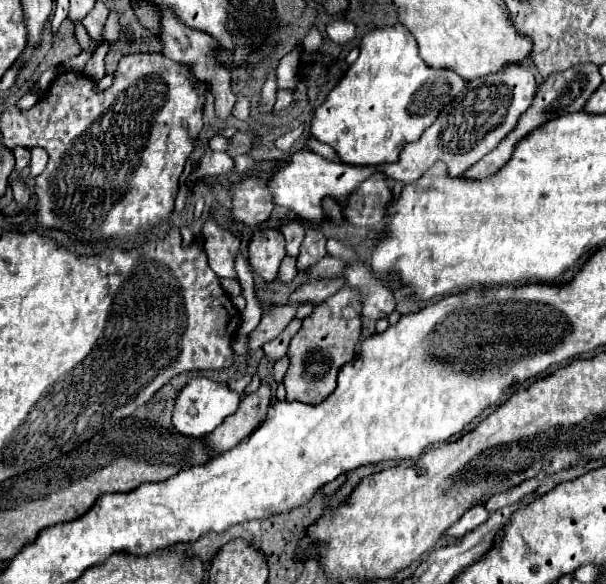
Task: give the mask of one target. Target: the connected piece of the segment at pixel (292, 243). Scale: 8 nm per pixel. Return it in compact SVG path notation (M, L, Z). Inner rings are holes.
M286 223L280 227L284 239L286 239L286 255L288 257L298 257L298 249L304 241L304 225L302 223Z

